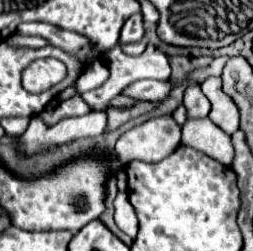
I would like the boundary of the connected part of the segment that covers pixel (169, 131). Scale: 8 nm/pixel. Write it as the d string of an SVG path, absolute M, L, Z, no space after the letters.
M171 115L151 119L131 131L123 133L117 141L117 157L123 165L131 161L155 163L171 155L181 145L181 127Z

